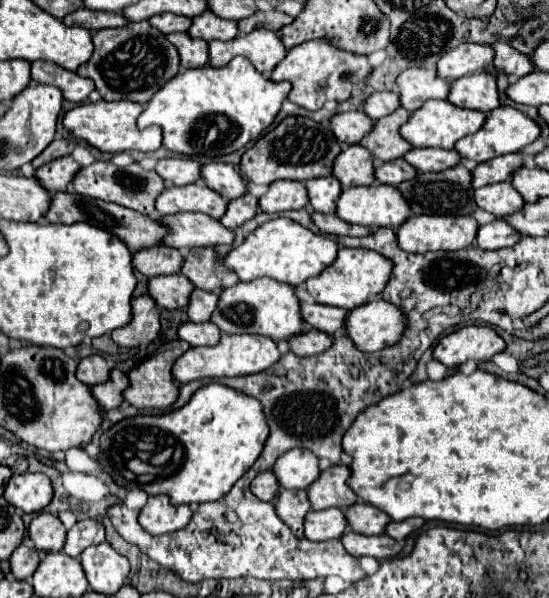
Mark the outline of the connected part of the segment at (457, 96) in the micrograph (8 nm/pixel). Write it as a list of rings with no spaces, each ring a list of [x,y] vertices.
[[[474,73],[474,75],[460,77],[458,81],[452,83],[448,101],[458,107],[478,109],[482,113],[498,109],[500,97],[498,97],[498,87],[496,87],[496,75]]]

